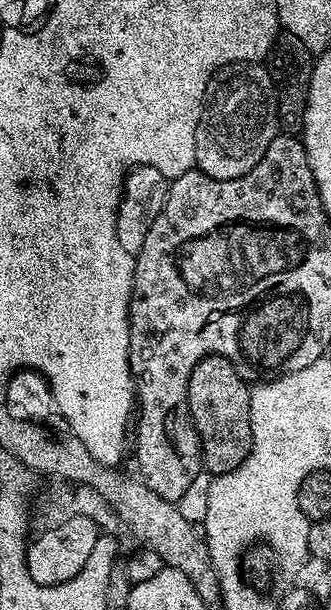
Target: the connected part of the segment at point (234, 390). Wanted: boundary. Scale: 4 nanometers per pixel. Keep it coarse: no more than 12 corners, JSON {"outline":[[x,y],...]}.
{"outline":[[200,359],[188,411],[208,471],[252,447],[250,390],[233,360]]}

